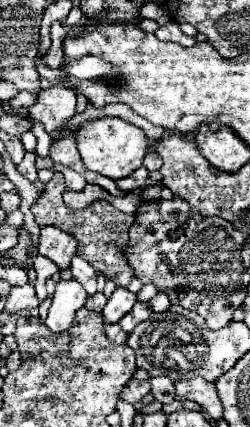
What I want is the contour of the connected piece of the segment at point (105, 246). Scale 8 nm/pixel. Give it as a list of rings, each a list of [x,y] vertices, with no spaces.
[[[54,172],[54,178],[46,184],[44,192],[34,200],[32,204],[32,214],[36,216],[38,226],[56,226],[70,236],[78,240],[78,256],[84,258],[94,266],[96,272],[102,272],[106,278],[114,280],[116,286],[128,286],[130,280],[134,278],[134,272],[124,260],[124,248],[128,248],[128,228],[132,226],[132,214],[124,214],[116,210],[110,202],[106,200],[96,200],[88,204],[82,210],[74,210],[64,204],[62,192],[66,190],[64,176],[60,172]]]

